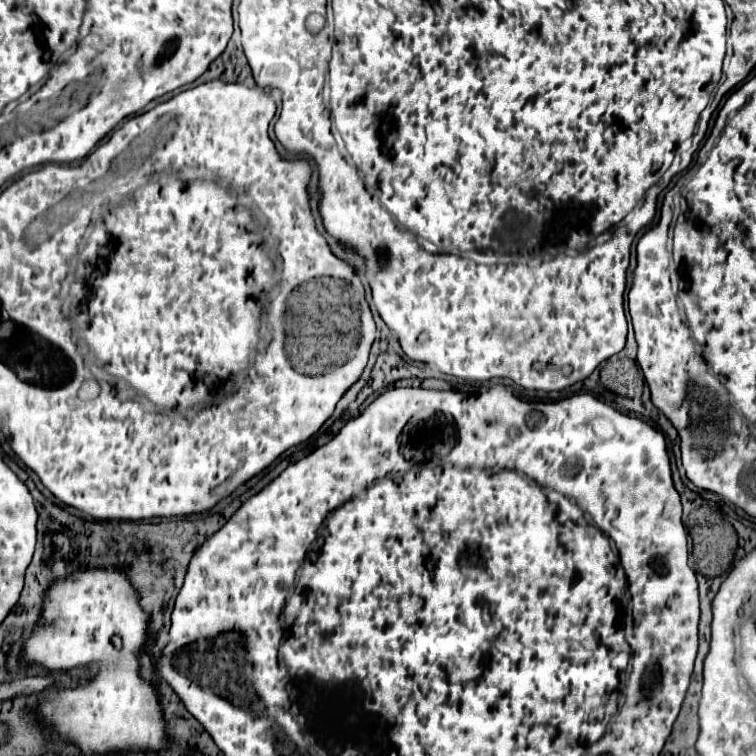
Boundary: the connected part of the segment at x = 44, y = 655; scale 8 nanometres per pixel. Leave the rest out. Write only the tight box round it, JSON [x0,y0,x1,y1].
[25,568,167,754]

